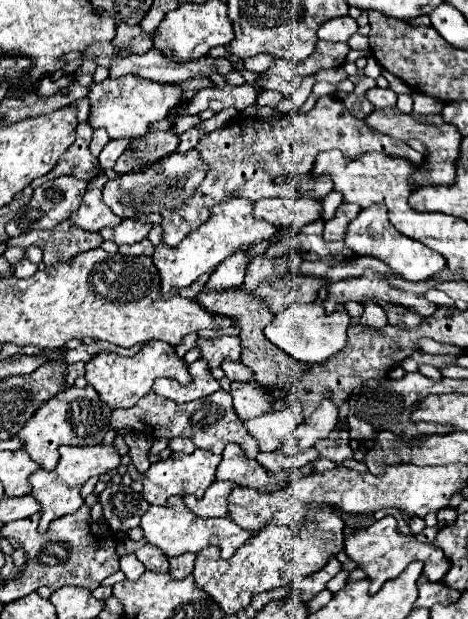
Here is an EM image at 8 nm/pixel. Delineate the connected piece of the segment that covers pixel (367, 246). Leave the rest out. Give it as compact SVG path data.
M382 204L362 209L358 216L348 225L346 236L358 236L358 238L350 240L350 248L354 248L358 254L380 258L402 280L408 280L408 282L426 280L434 272L438 272L438 270L442 270L446 266L446 260L438 252L434 252L434 250L426 248L424 244L420 244L420 242L416 242L416 240L400 234L398 230L394 230L393 225L389 221L387 209Z

